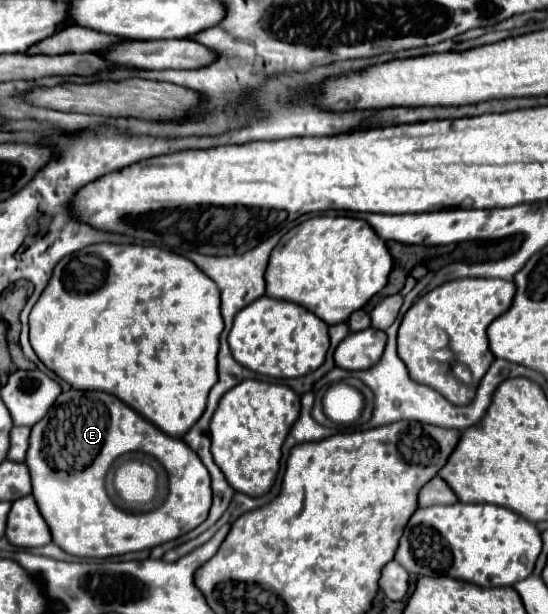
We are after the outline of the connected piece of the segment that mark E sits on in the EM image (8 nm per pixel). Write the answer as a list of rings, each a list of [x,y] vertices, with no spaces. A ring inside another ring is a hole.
[[[82,390],[62,392],[54,402],[54,408],[50,408],[50,412],[32,428],[26,464],[32,476],[32,496],[52,532],[52,542],[58,544],[64,552],[78,558],[122,556],[128,552],[138,552],[170,542],[202,524],[212,504],[210,474],[202,460],[198,458],[198,454],[186,442],[182,442],[180,438],[166,436],[152,422],[148,422],[130,406],[126,406],[122,400],[106,392],[82,392]],[[136,450],[156,456],[170,476],[168,500],[158,510],[152,510],[148,514],[128,514],[116,508],[104,490],[104,478],[106,472],[110,470],[110,464],[120,454]]]

